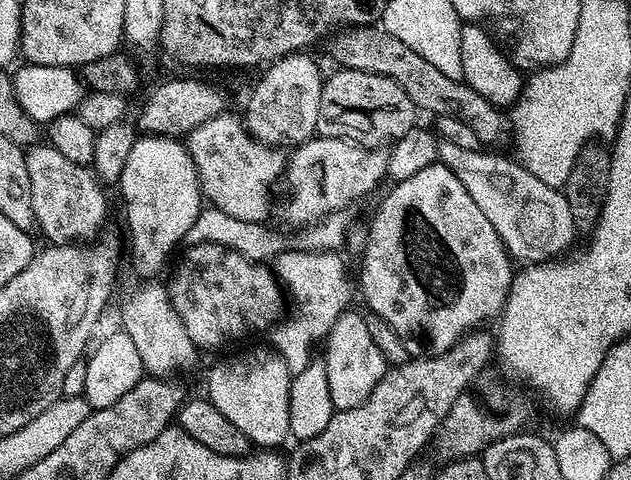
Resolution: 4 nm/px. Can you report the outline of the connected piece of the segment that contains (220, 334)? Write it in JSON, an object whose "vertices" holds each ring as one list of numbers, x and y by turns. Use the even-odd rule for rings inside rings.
{"vertices":[[212,242,190,245,186,250,188,251,183,255,182,262,174,269,174,278,168,281,168,292,180,323,184,323,184,331,188,331,188,339,192,339,199,350,218,349,225,341,238,341,249,333,260,332,261,329,269,331,283,320,284,297,269,264,250,261,236,250]]}

